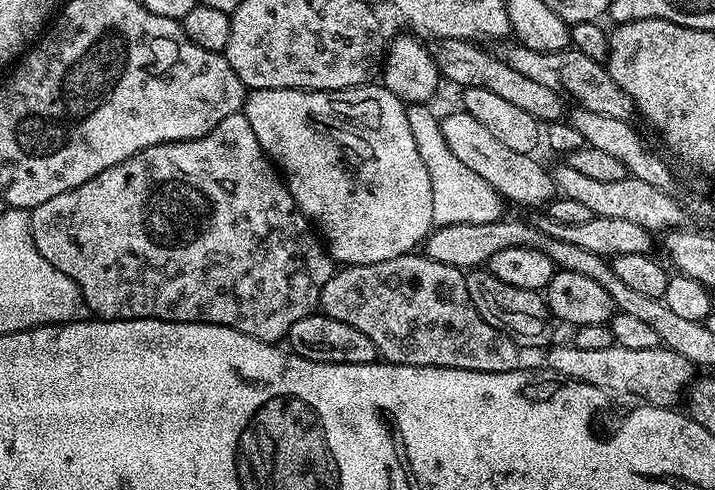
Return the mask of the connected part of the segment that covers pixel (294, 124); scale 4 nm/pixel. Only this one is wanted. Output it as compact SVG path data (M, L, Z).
M376 82L361 84L359 88L343 88L341 92L307 92L304 88L253 88L245 95L242 109L246 122L254 130L254 138L262 146L262 150L282 173L290 194L301 212L312 221L322 237L328 253L332 255L337 265L373 264L386 262L386 258L398 258L409 255L413 250L425 243L434 225L434 194L428 167L419 160L412 158L409 164L404 164L404 144L406 148L406 104L398 99L387 88Z

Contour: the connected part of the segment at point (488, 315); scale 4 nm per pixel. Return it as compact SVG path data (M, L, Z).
M483 267L471 269L467 278L470 302L478 314L482 314L482 318L494 326L494 330L506 334L521 350L543 349L551 345L554 317L548 309L547 299L540 292L531 292L522 286L509 286L502 282L502 278L494 278L494 274Z

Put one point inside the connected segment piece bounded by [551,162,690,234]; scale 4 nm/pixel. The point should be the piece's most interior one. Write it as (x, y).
(633, 200)

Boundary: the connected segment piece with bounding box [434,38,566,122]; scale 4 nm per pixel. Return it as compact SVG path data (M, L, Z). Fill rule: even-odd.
M450 38L440 40L434 48L436 64L440 70L440 75L445 81L453 80L460 90L466 88L485 88L498 94L501 98L507 98L514 106L521 110L527 110L529 114L534 114L534 118L541 122L560 122L565 119L564 104L565 97L560 93L550 90L550 86L542 86L539 82L534 82L531 78L526 78L526 74L518 74L514 66L510 66L504 61L503 55L487 52L487 47L470 40L459 40Z

